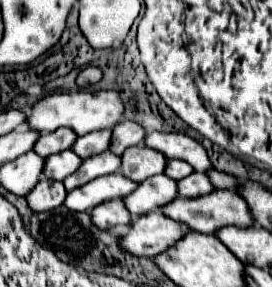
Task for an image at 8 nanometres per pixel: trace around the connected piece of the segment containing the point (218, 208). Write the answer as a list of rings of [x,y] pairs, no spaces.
[[[216,189],[214,195],[204,195],[202,199],[178,197],[178,199],[174,199],[174,203],[168,203],[166,207],[162,207],[162,213],[170,215],[172,219],[178,219],[180,223],[186,223],[190,229],[200,231],[200,233],[214,233],[228,225],[234,225],[234,227],[252,227],[254,225],[254,217],[252,217],[250,207],[244,201],[244,197],[236,191],[226,191],[226,189]]]

